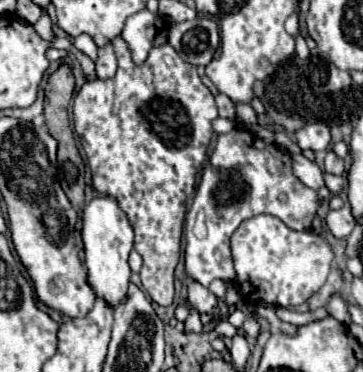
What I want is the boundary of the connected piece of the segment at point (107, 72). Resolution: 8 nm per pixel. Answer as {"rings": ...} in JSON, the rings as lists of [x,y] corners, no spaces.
{"rings":[[[112,44],[104,46],[98,50],[98,60],[96,60],[96,74],[98,78],[106,80],[106,78],[112,78],[118,70],[118,62],[116,62],[116,54],[112,50]]]}

